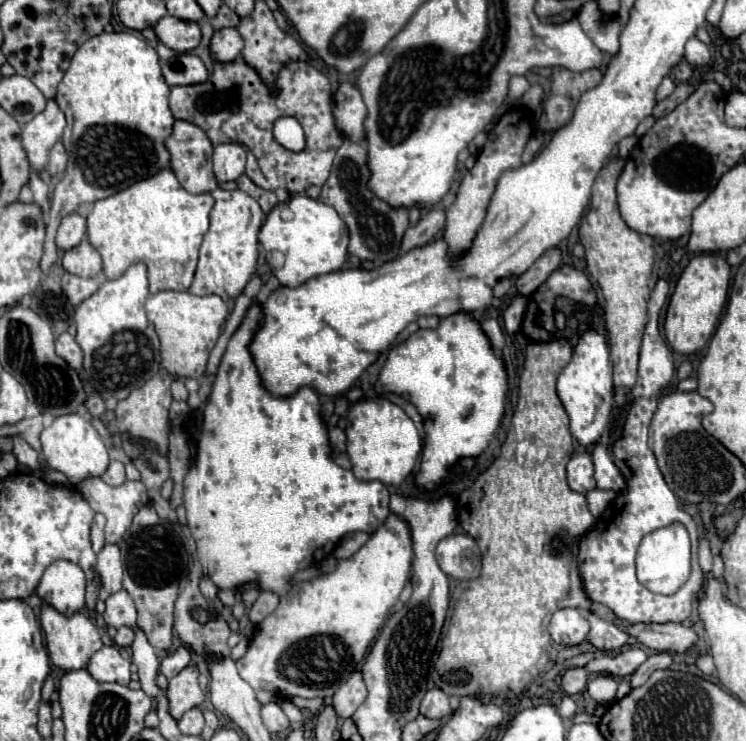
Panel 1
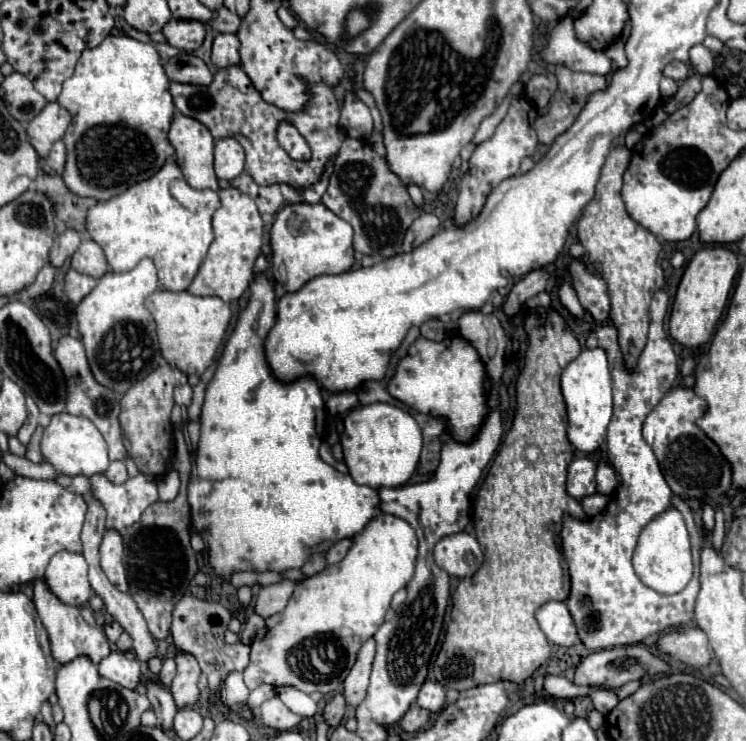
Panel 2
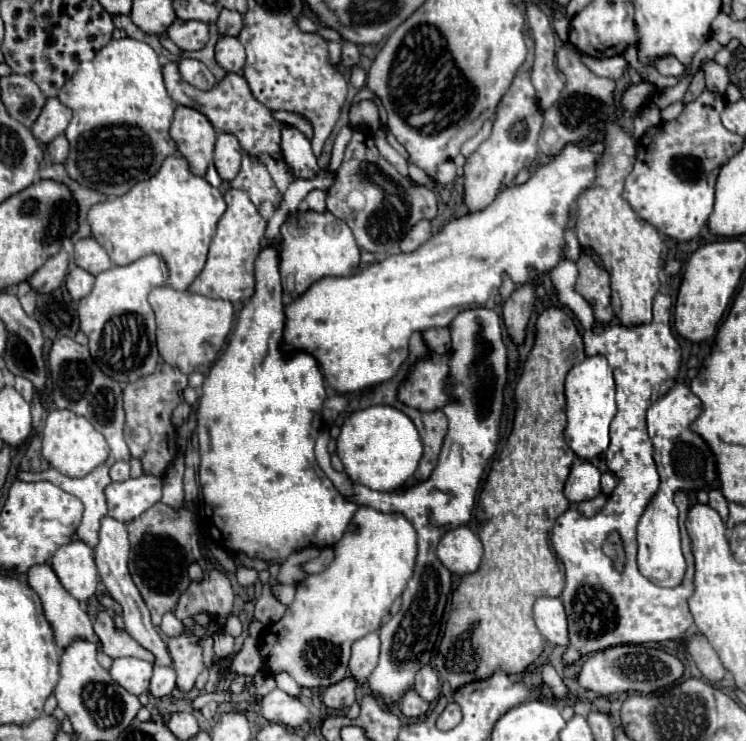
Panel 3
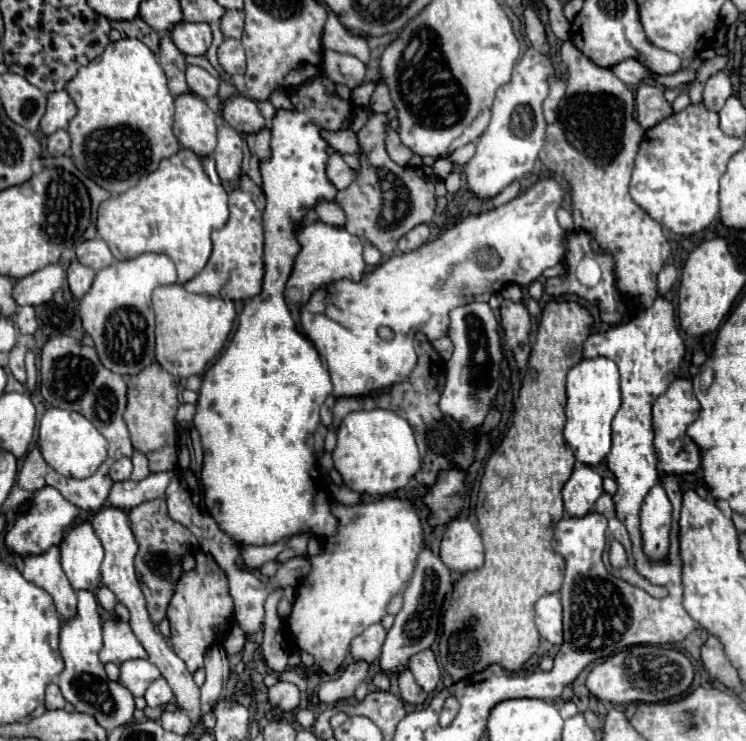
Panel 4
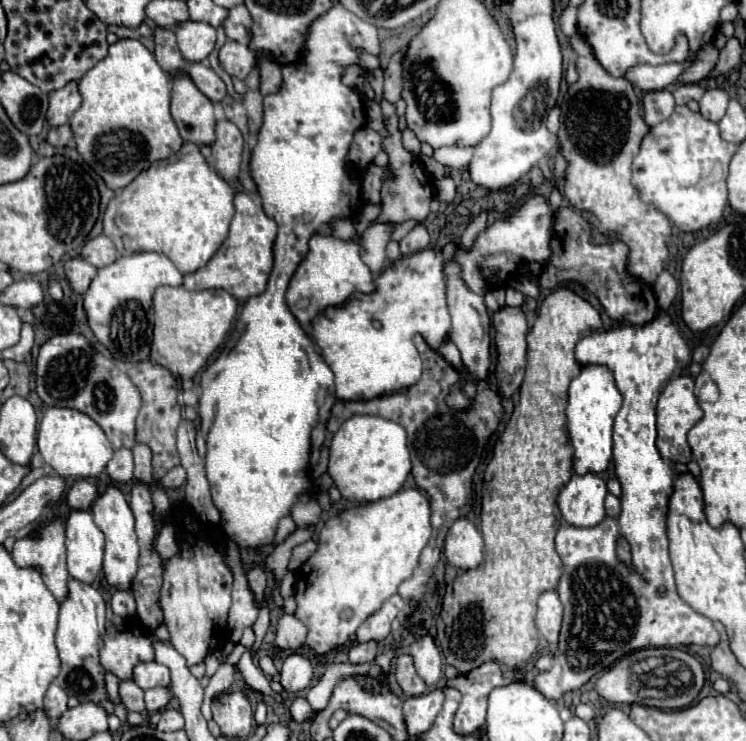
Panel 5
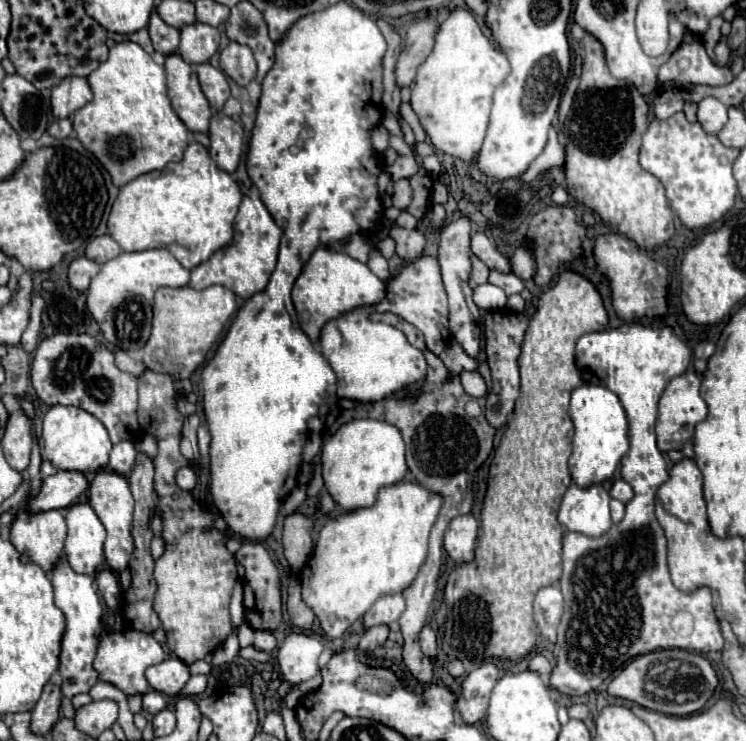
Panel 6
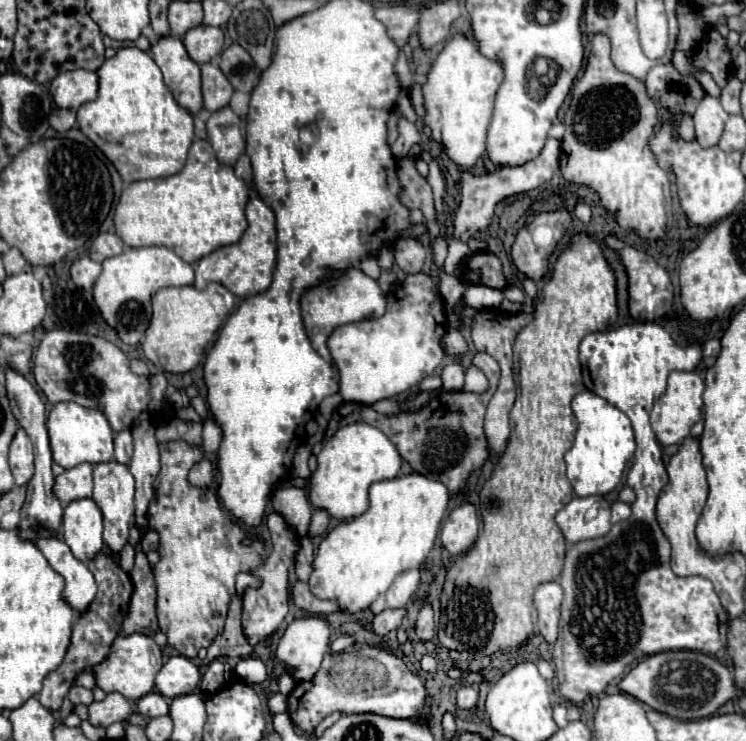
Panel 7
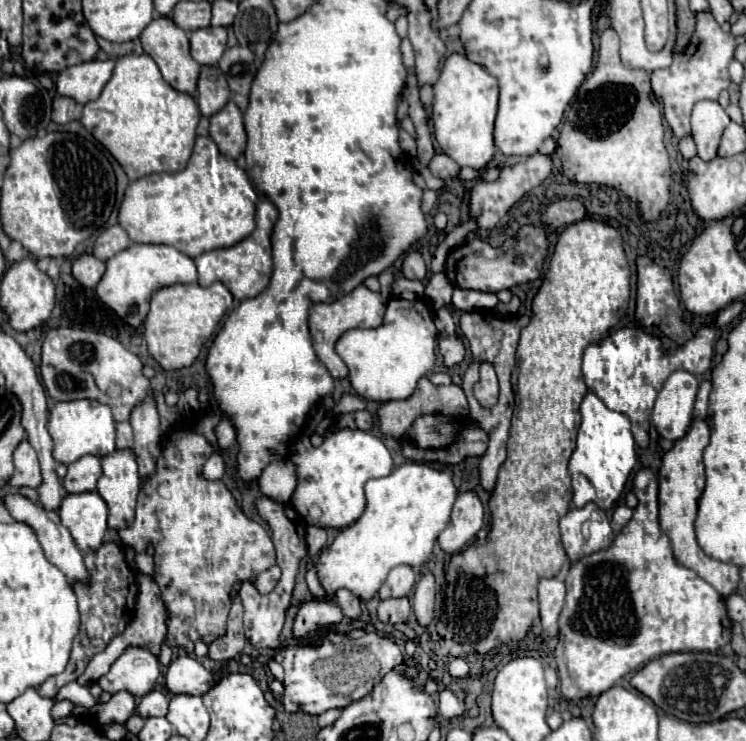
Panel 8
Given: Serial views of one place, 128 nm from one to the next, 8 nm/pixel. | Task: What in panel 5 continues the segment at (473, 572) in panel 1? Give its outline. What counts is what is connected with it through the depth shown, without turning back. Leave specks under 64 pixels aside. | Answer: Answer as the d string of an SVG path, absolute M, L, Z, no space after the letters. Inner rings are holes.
M458 518L450 526L444 542L444 556L448 564L460 570L478 568L484 560L482 550L484 542L476 526L468 518Z

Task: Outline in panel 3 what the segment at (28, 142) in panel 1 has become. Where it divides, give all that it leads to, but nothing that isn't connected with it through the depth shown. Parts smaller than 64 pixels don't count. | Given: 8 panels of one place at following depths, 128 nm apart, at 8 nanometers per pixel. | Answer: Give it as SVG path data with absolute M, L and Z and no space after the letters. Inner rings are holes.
M48 98L44 110L40 112L40 118L36 120L36 126L32 126L30 130L38 142L48 144L52 142L52 138L64 134L70 118L72 118L70 108L66 108L58 98Z

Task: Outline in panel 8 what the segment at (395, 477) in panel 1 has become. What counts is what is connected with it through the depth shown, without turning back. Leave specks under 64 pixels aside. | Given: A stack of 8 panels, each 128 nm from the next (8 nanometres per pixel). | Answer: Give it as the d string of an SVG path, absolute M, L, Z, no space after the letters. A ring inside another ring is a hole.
M338 430L314 448L306 436L298 438L290 460L296 464L298 486L292 494L294 510L314 526L346 528L364 512L364 484L368 478L388 476L394 470L384 442L364 430Z

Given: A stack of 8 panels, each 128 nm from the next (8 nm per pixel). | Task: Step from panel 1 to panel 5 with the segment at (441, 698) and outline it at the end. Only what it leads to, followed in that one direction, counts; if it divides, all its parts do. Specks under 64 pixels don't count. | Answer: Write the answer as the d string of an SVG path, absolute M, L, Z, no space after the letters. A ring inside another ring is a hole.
M432 636L418 638L410 648L404 648L406 654L412 656L418 676L428 684L434 686L442 676L442 658L432 640Z

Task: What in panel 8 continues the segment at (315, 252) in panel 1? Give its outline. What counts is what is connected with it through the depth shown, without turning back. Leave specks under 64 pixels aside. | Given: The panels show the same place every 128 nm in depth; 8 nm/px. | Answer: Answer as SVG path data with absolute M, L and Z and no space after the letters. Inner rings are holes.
M364 284L356 286L352 290L352 294L344 294L344 298L338 298L330 304L314 304L308 312L308 326L310 326L310 336L312 336L312 344L314 344L314 350L318 354L318 358L326 364L326 368L330 370L330 374L334 378L344 378L348 376L348 368L346 364L342 362L342 358L334 352L334 344L336 340L346 332L346 330L352 330L352 328L376 328L382 324L382 318L384 318L384 312L386 312L386 302L382 298L380 292L372 292L368 290Z

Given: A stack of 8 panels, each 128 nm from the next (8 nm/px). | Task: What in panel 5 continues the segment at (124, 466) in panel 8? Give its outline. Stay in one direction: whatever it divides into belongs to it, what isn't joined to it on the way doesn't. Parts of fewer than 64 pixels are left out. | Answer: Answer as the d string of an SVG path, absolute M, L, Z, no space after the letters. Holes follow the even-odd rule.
M110 486L102 496L98 496L90 508L96 526L104 532L106 536L106 548L104 548L104 574L106 582L118 590L132 592L132 580L136 576L138 568L138 540L134 532L134 516L132 510L122 496L122 492L114 486Z

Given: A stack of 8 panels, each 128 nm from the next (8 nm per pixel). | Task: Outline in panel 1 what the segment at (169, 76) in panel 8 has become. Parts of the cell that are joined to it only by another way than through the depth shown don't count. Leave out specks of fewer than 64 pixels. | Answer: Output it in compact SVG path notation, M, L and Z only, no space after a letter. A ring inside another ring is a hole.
M176 120L172 136L166 138L166 148L172 156L170 168L174 170L178 182L180 182L180 186L184 186L184 190L188 190L190 194L204 194L204 192L212 192L218 188L218 182L212 172L212 144L210 144L208 136L204 134L204 130L200 130L196 124Z

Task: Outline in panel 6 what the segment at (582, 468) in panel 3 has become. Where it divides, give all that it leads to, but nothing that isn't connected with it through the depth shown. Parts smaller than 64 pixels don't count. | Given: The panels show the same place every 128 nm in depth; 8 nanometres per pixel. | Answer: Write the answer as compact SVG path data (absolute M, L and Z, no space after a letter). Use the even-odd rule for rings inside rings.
M574 482L564 492L558 510L558 522L568 532L580 532L586 536L600 536L612 528L610 520L610 494L602 484L590 484L586 488Z

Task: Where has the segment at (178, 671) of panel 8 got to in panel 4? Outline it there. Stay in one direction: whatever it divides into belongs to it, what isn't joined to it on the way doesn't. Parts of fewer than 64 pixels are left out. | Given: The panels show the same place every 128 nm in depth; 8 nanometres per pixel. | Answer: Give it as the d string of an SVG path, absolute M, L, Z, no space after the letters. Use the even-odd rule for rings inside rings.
M128 660L120 664L120 684L124 684L134 696L144 696L150 682L160 678L160 670L148 660Z

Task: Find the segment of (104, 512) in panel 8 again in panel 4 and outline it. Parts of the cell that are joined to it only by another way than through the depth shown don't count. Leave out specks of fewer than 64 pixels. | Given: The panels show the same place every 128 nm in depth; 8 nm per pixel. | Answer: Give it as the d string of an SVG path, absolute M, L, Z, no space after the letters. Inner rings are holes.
M90 522L74 526L60 544L60 564L76 592L96 592L100 588L102 558L104 550Z

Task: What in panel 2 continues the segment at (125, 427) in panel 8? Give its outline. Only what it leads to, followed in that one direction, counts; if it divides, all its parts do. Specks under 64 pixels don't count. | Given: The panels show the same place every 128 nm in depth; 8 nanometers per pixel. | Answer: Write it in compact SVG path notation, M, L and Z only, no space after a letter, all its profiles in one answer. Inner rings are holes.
M110 462L110 468L106 470L106 478L114 484L120 484L120 482L126 482L128 480L128 474L126 474L126 466L124 462Z

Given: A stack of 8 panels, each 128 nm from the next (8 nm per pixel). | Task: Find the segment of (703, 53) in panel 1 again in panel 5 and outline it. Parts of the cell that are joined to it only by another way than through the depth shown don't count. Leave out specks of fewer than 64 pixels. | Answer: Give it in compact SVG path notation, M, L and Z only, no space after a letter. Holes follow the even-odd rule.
M708 88L700 98L700 114L706 120L718 122L726 114L728 92L724 88Z

